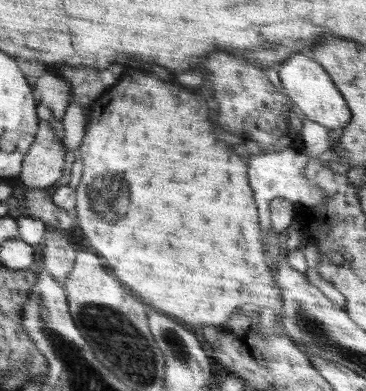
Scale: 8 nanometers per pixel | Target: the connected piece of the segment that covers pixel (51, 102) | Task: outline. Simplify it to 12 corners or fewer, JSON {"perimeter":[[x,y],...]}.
{"perimeter":[[47,70],[33,90],[62,120],[72,97],[68,83]]}

